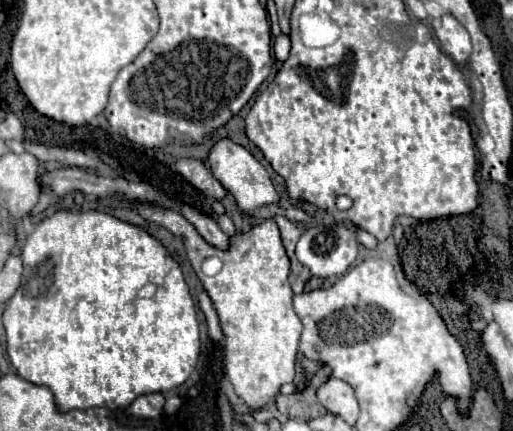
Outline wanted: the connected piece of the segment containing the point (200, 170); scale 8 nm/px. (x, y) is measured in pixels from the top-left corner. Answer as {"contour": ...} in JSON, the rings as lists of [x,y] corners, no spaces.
{"contour":[[[183,158],[177,162],[177,172],[189,182],[193,184],[199,192],[203,192],[207,198],[215,198],[215,200],[223,200],[225,198],[225,188],[221,186],[221,182],[209,172],[209,168],[199,162],[199,160],[189,160]]]}

